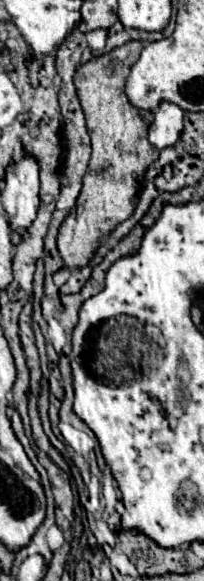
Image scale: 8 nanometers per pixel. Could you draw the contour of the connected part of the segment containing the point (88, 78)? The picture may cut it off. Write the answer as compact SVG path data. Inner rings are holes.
M128 41L110 53L92 57L88 63L82 63L76 69L74 85L92 137L92 159L74 205L74 215L70 213L62 221L58 233L58 251L66 267L86 265L98 247L98 239L108 235L118 223L132 215L144 183L144 171L158 159L160 151L148 141L148 125L154 119L152 111L136 109L130 105L124 93L126 77L132 65L138 61L142 47L142 41Z

